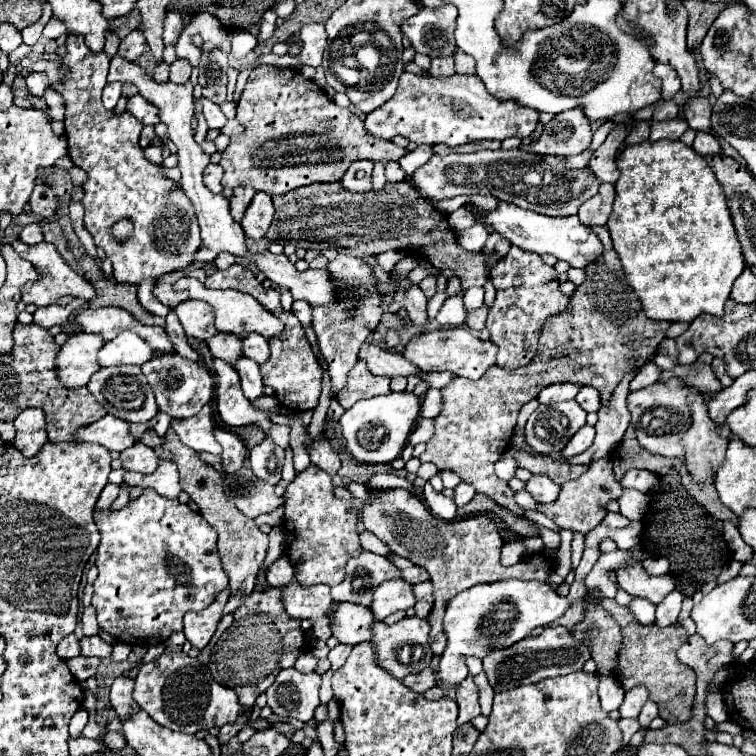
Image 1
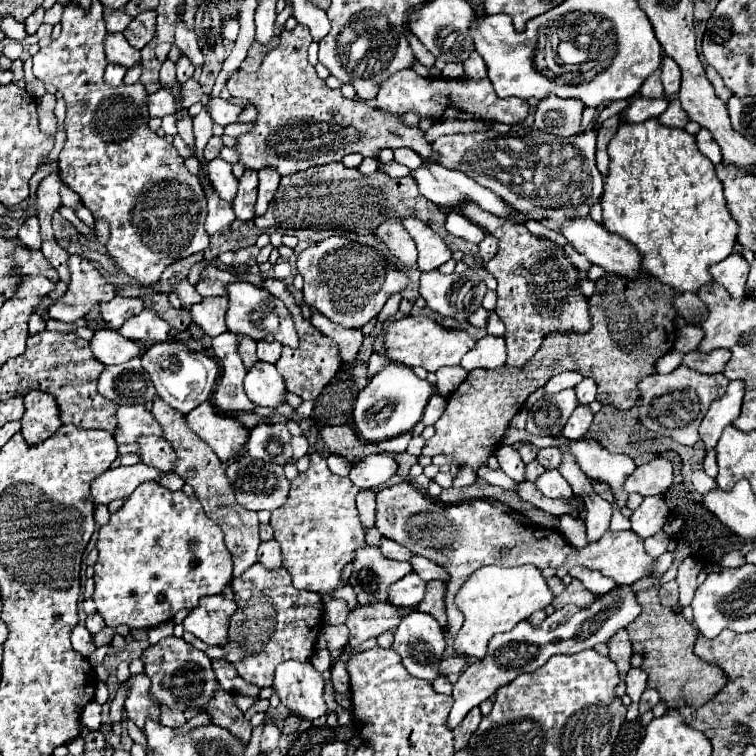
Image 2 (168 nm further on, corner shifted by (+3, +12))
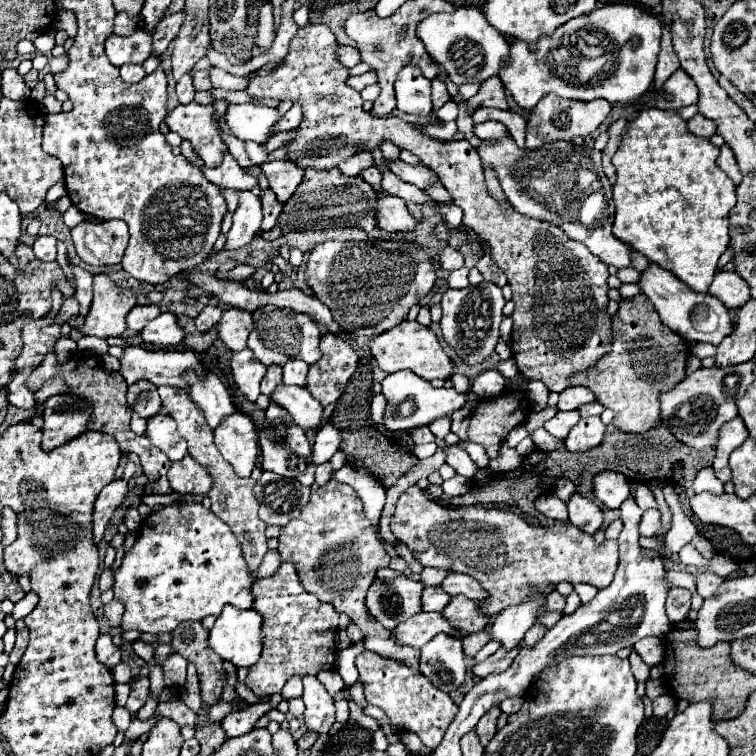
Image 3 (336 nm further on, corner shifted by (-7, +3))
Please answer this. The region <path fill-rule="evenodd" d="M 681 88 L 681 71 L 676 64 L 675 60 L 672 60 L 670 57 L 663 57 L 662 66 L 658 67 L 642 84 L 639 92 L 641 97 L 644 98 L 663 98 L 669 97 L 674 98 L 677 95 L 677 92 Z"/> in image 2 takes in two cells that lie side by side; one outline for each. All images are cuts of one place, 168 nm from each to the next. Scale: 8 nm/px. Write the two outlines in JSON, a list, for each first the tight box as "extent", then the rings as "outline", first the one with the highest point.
[{"extent":[661,57,681,98],"outline":[[[663,57],[661,66],[661,81],[664,87],[665,97],[674,98],[681,88],[681,71],[675,60]]]},{"extent":[639,66,665,98],"outline":[[[661,66],[658,67],[642,84],[639,92],[644,98],[665,97],[664,87],[661,81]]]}]

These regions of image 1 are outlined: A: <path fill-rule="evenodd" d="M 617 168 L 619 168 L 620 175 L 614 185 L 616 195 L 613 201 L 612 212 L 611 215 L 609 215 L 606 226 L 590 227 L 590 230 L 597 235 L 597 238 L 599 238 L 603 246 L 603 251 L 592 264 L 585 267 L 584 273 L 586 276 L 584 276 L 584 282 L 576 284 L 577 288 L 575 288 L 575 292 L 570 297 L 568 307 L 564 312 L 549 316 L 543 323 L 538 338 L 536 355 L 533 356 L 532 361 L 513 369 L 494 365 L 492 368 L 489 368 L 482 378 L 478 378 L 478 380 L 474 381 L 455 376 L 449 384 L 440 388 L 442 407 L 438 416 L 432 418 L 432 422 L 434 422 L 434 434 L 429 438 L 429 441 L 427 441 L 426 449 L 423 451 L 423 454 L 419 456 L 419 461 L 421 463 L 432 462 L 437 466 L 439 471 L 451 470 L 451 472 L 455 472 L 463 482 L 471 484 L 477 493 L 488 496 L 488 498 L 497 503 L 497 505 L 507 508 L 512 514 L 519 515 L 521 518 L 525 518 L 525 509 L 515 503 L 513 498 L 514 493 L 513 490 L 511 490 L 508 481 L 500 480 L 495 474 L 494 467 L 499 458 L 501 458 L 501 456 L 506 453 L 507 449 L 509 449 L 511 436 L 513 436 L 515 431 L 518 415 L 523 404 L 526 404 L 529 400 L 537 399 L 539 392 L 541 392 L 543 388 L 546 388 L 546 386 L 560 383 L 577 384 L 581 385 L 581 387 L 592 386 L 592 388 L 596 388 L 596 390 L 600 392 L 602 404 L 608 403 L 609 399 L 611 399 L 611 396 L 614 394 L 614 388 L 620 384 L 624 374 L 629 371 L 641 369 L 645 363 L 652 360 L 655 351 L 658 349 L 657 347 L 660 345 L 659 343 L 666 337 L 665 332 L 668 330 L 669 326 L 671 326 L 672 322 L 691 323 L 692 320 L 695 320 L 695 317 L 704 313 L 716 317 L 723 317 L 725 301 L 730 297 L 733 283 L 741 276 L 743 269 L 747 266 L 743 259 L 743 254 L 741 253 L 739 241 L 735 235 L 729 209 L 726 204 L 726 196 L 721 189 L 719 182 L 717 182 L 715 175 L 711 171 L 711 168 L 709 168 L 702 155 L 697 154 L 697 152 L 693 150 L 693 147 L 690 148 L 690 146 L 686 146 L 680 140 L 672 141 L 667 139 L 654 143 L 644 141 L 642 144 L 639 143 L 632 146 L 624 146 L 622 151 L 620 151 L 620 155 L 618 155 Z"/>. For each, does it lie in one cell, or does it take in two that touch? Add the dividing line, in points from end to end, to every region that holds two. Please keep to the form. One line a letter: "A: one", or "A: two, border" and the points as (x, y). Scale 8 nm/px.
A: two, border (606, 226), (625, 280), (636, 294), (643, 313), (651, 319), (670, 323)

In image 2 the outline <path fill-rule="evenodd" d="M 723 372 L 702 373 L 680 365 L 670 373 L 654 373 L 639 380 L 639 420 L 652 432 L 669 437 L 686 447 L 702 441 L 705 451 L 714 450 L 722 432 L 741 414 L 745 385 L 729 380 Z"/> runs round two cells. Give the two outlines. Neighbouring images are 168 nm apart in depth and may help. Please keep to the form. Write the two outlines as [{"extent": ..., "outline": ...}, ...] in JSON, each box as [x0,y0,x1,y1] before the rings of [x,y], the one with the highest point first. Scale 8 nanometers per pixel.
[{"extent":[639,365,731,447],"outline":[[[680,365],[670,373],[654,373],[639,380],[639,420],[652,432],[669,437],[686,447],[700,441],[698,427],[706,416],[710,405],[725,396],[731,380],[723,372],[702,373]]]},{"extent":[698,380,745,451],"outline":[[[731,380],[725,396],[713,402],[698,427],[699,439],[704,443],[705,451],[714,450],[722,432],[741,414],[741,404],[745,385],[740,380]]]}]

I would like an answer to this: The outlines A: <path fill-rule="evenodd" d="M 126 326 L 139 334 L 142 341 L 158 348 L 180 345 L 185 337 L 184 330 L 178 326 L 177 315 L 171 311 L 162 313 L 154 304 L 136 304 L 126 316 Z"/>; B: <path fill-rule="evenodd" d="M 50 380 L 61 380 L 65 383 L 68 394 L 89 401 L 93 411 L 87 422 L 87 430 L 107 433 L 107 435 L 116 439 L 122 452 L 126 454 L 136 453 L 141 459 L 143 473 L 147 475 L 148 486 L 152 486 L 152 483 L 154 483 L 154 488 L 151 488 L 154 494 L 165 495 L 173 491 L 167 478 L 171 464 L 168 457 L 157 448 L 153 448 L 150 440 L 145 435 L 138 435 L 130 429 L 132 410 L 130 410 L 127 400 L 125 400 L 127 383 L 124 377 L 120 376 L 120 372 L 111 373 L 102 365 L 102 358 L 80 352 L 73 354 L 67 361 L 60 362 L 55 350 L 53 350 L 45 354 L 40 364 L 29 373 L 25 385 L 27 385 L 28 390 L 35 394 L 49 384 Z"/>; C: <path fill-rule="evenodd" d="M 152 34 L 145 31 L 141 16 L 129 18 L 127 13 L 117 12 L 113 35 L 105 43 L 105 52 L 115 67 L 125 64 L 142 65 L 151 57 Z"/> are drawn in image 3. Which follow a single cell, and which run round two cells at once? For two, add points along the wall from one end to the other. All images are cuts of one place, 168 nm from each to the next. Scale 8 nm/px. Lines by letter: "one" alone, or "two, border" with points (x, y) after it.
A: two, border (162, 313), (153, 318), (138, 333)
B: one
C: two, border (142, 28), (140, 27), (127, 36), (113, 34)

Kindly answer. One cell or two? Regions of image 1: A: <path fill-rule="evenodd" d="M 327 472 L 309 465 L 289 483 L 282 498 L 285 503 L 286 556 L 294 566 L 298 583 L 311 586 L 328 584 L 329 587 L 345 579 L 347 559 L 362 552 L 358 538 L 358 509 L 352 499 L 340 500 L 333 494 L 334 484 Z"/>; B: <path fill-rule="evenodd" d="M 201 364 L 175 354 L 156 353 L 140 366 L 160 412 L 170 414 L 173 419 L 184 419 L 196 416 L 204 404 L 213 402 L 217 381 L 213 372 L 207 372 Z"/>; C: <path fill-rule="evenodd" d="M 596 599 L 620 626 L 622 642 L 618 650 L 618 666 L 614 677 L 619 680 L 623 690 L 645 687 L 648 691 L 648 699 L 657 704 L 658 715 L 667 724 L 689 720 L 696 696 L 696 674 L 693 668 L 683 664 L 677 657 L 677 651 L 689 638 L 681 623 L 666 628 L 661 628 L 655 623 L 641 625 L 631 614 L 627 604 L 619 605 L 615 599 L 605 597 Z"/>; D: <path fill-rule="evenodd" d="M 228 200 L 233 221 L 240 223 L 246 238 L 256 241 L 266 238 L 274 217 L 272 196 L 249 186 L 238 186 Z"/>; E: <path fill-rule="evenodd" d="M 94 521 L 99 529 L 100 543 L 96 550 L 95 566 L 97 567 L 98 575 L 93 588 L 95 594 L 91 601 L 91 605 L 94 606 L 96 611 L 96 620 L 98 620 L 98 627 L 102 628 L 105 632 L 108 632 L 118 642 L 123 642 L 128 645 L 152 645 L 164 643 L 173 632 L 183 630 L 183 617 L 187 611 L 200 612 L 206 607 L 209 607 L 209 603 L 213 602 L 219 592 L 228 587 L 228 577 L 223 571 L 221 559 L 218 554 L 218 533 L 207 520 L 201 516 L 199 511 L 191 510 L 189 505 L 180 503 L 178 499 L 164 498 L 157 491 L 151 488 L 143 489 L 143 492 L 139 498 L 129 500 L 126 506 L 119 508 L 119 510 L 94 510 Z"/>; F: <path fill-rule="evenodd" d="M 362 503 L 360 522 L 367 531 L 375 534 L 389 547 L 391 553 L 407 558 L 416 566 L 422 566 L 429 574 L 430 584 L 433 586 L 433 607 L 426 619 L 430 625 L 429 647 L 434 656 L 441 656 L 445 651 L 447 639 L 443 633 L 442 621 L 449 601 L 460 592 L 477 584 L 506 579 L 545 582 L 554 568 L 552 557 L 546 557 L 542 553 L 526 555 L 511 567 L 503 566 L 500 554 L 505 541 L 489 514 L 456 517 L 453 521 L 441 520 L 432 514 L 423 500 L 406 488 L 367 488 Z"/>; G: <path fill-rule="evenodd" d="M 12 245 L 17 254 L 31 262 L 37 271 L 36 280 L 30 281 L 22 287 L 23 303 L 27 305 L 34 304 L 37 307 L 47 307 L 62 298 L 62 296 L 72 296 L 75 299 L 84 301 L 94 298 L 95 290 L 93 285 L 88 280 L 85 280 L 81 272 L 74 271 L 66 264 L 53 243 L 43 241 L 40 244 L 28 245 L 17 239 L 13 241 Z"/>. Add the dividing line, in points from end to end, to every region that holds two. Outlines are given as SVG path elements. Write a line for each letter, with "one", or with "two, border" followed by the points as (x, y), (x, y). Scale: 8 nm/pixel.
A: one
B: one
C: one
D: two, border (256, 191), (239, 220), (240, 222)
E: one
F: one
G: one

